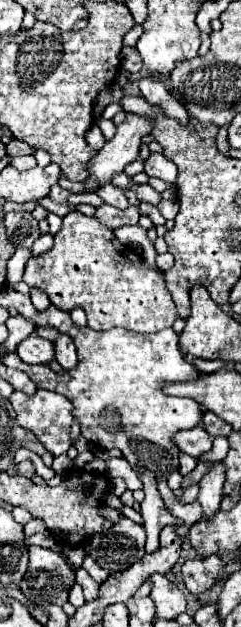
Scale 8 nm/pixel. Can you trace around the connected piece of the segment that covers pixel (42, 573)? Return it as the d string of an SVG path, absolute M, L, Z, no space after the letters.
M29 547L29 567L21 581L23 595L35 605L63 605L75 583L69 561L47 547Z

